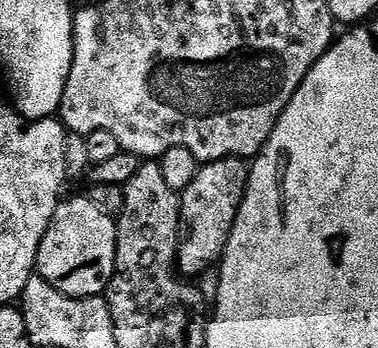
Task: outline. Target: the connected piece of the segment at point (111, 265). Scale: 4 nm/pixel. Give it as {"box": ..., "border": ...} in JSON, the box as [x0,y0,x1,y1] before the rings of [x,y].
{"box":[35,196,116,297],"border":[[[90,196],[60,200],[37,251],[35,268],[38,276],[70,297],[104,296],[115,270],[116,224],[116,218],[104,215]]]}

